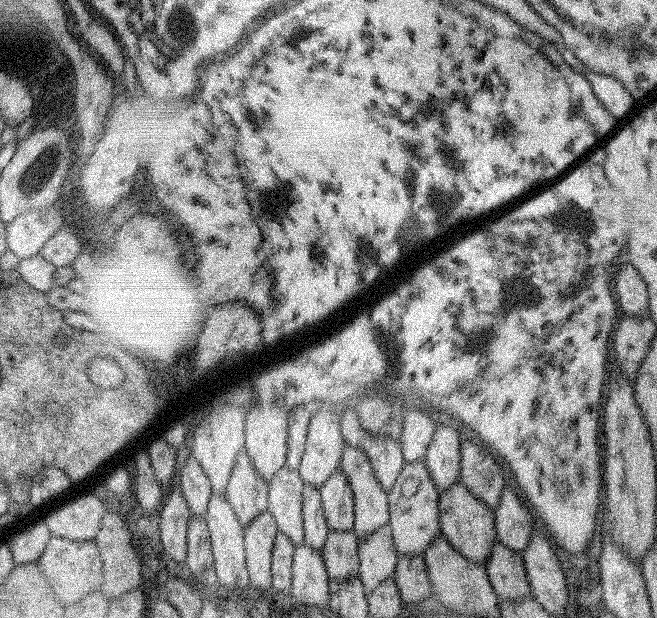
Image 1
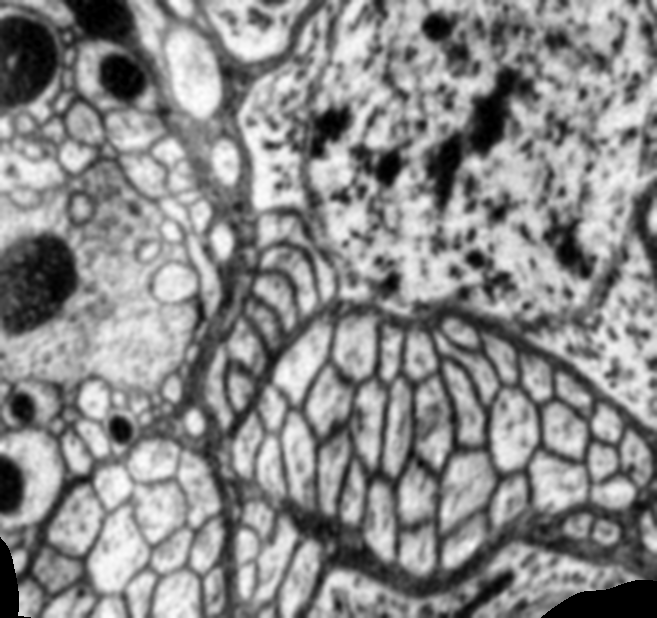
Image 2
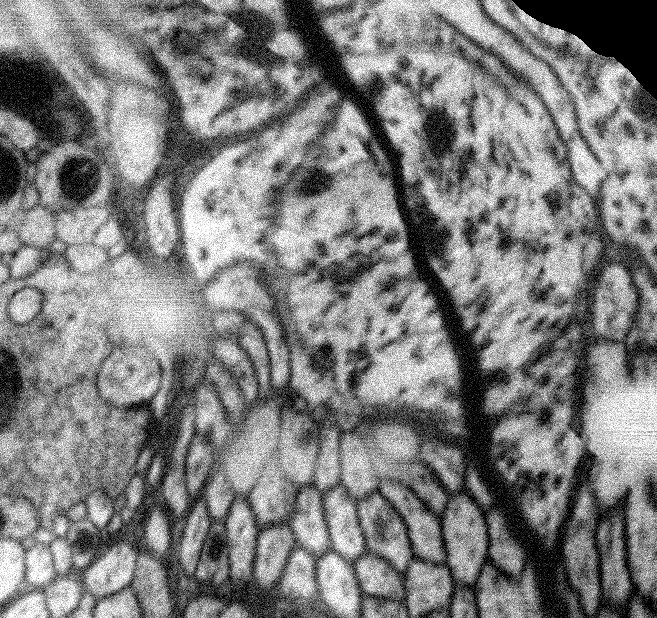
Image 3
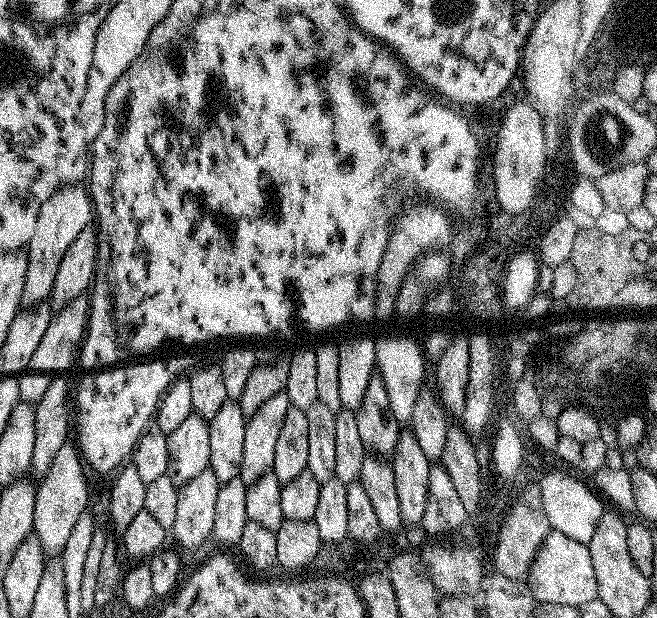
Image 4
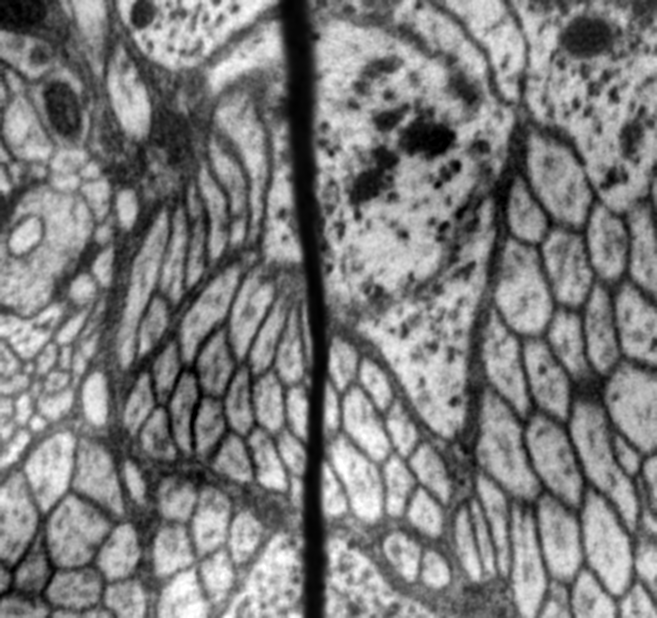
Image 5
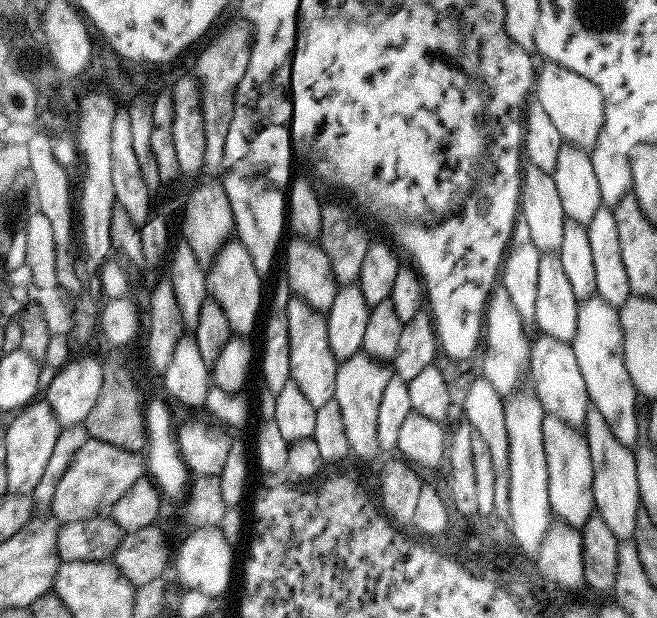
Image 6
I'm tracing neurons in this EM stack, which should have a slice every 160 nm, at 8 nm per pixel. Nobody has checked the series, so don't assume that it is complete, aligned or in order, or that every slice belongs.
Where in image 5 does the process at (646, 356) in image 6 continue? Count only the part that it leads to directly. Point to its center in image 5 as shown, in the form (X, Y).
(639, 410)

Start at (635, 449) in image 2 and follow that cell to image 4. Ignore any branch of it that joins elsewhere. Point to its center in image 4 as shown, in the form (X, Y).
(127, 499)

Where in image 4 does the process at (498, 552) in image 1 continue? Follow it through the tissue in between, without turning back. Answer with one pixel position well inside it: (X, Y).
(160, 499)

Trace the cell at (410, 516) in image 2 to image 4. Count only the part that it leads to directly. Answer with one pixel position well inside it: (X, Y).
(298, 501)

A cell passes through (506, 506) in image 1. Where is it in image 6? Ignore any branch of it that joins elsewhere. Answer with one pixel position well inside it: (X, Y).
(414, 354)

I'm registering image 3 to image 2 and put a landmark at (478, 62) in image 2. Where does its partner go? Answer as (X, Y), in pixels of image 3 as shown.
(428, 175)

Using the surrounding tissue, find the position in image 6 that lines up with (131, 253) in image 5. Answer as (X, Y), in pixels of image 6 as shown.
(84, 204)

